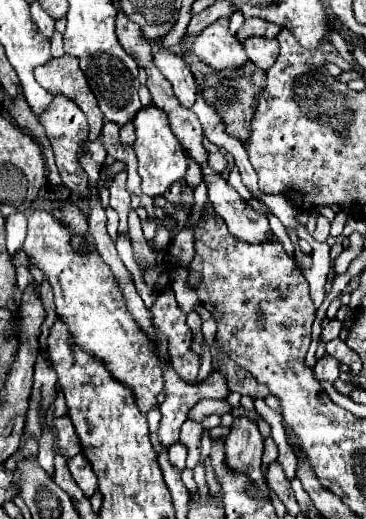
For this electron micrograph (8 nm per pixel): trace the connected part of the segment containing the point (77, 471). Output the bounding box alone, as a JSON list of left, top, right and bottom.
[69,453,97,497]

